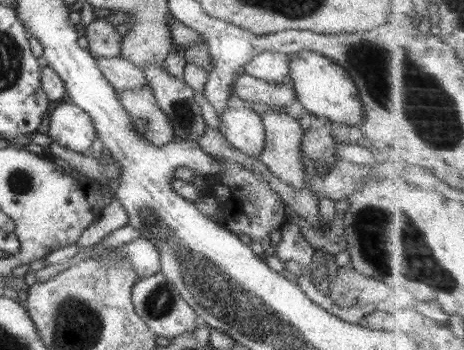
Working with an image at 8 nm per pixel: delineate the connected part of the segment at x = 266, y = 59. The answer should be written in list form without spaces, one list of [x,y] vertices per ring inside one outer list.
[[[258,52],[258,55],[243,64],[244,74],[267,82],[282,84],[288,76],[288,61],[290,61],[288,54]]]

